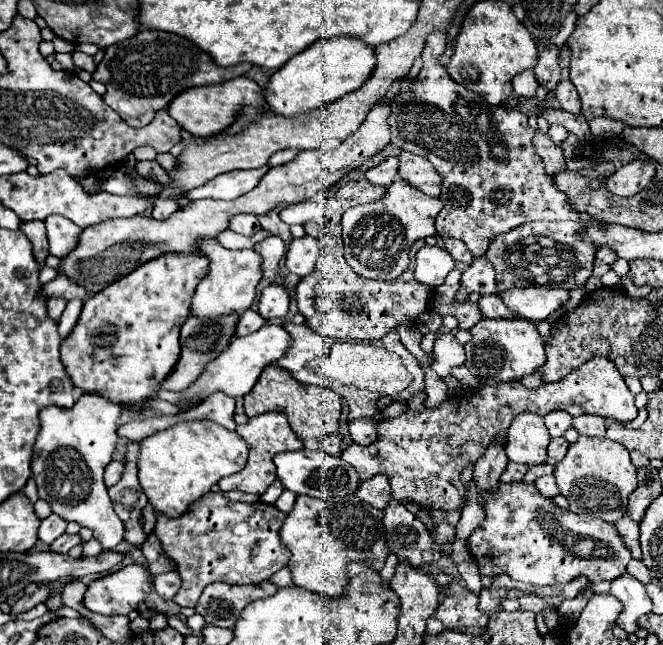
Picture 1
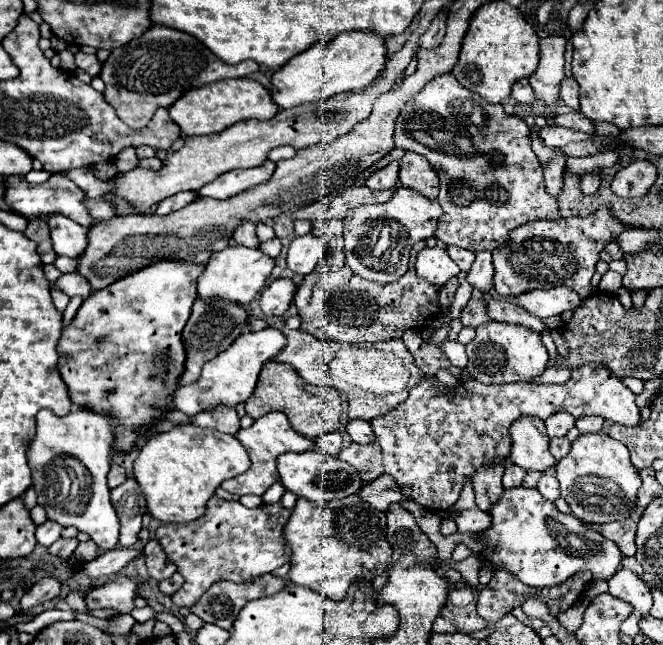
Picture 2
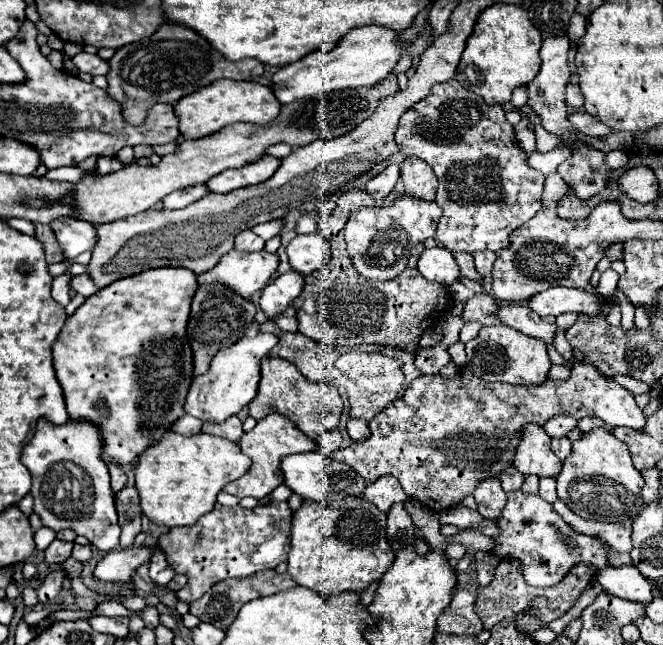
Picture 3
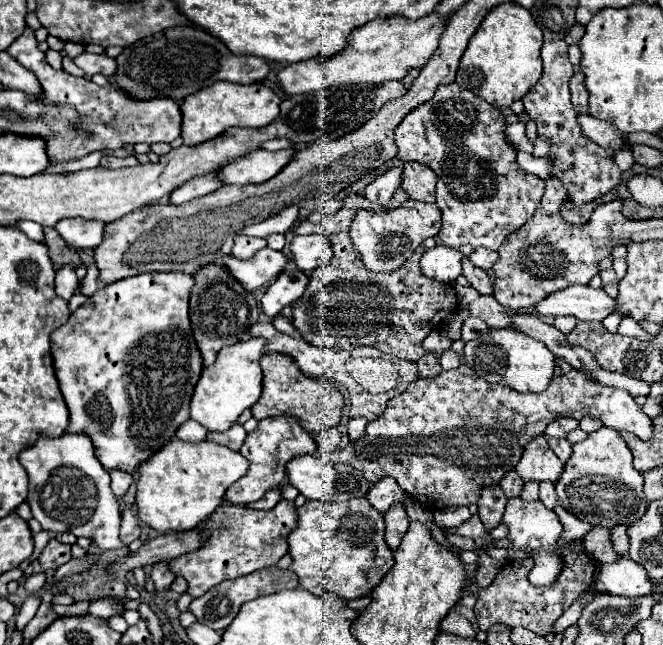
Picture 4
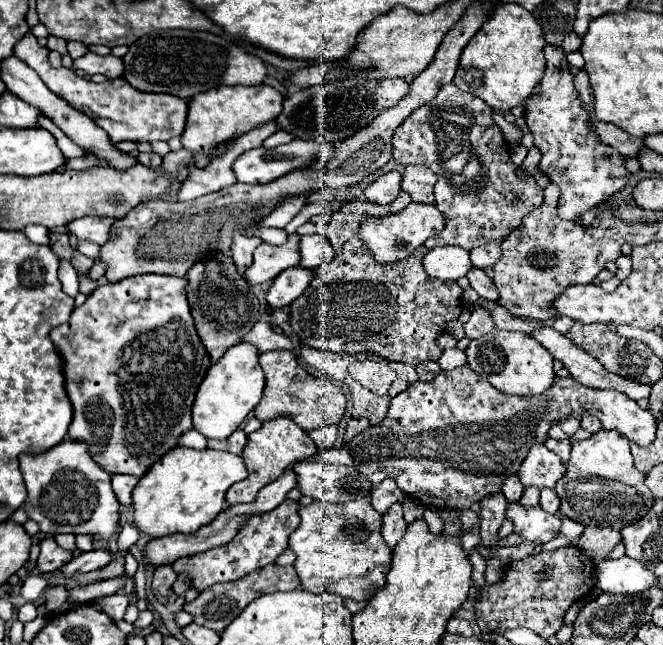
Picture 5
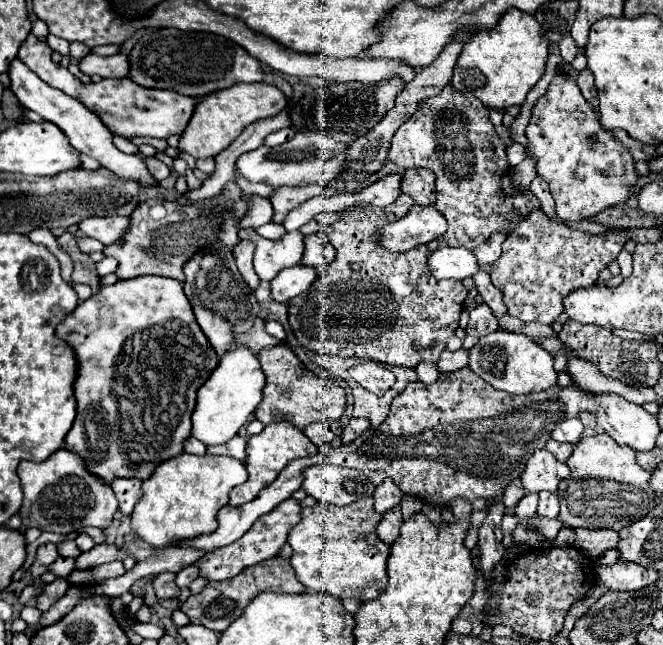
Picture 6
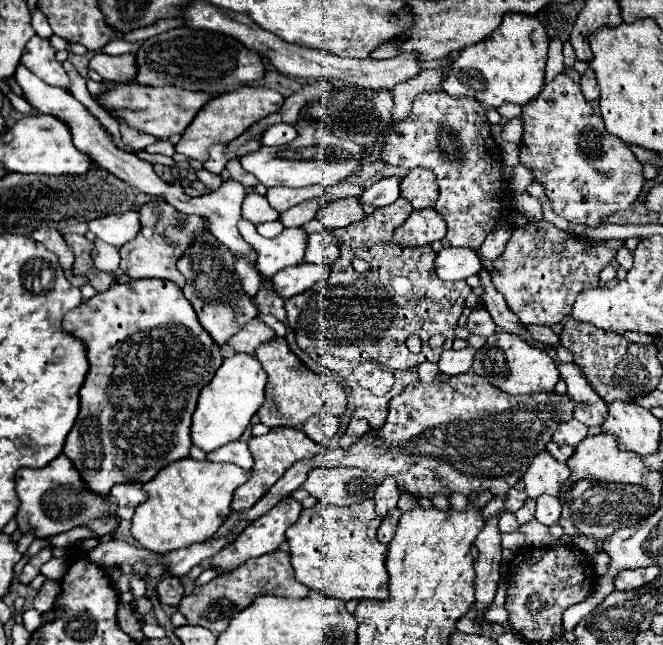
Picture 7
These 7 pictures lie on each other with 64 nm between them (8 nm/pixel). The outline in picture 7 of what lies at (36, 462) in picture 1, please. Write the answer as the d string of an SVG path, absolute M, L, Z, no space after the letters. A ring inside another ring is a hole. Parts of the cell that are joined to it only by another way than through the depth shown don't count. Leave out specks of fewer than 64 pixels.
M64 454L44 468L20 468L16 472L16 492L20 498L20 508L16 512L18 528L22 532L34 532L38 538L68 532L92 520L108 518L116 510L116 498L112 498L112 494L100 496L88 490L80 472Z

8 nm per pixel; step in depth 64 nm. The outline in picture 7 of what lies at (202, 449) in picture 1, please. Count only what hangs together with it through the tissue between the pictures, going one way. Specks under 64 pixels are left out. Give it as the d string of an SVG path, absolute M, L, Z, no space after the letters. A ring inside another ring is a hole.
M190 456L176 460L142 486L148 500L136 508L130 532L146 550L156 554L204 542L216 534L224 518L230 514L232 494L246 480L246 472L234 464L194 460Z

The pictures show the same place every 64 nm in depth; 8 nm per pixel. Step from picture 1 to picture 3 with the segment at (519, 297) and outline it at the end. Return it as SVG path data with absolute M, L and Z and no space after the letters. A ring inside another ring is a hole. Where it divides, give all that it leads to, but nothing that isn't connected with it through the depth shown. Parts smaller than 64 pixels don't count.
M554 286L532 296L532 300L528 300L528 308L532 308L532 312L536 312L540 318L560 316L564 312L580 312L592 316L600 312L602 298L604 296L600 294L588 294L574 288Z

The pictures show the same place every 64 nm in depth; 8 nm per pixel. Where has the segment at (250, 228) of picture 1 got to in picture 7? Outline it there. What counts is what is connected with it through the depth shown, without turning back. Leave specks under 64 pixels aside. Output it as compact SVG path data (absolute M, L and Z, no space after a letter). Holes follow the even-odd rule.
M236 258L236 272L238 272L238 276L240 276L240 280L242 280L242 286L244 286L244 290L246 290L246 294L250 294L252 298L254 298L254 294L258 292L258 288L260 288L260 282L262 282L262 278L260 278L260 274L254 270L254 266L246 260L246 258Z

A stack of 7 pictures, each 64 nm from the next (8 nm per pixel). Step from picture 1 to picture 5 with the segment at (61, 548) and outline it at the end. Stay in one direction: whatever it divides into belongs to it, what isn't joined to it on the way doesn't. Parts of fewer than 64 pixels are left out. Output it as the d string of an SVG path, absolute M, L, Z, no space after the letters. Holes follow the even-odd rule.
M44 538L40 544L40 556L36 566L40 572L46 574L46 572L60 570L70 558L72 558L70 550L64 550L62 546L58 546L54 538Z

